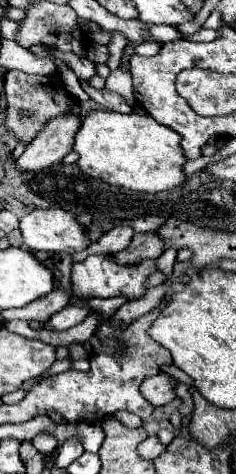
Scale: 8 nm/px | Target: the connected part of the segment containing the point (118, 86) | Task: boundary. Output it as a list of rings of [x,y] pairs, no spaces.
[[[120,67],[117,68],[117,70],[113,70],[113,72],[109,74],[109,78],[107,78],[107,90],[121,94],[131,106],[135,104],[133,82],[129,70]]]

